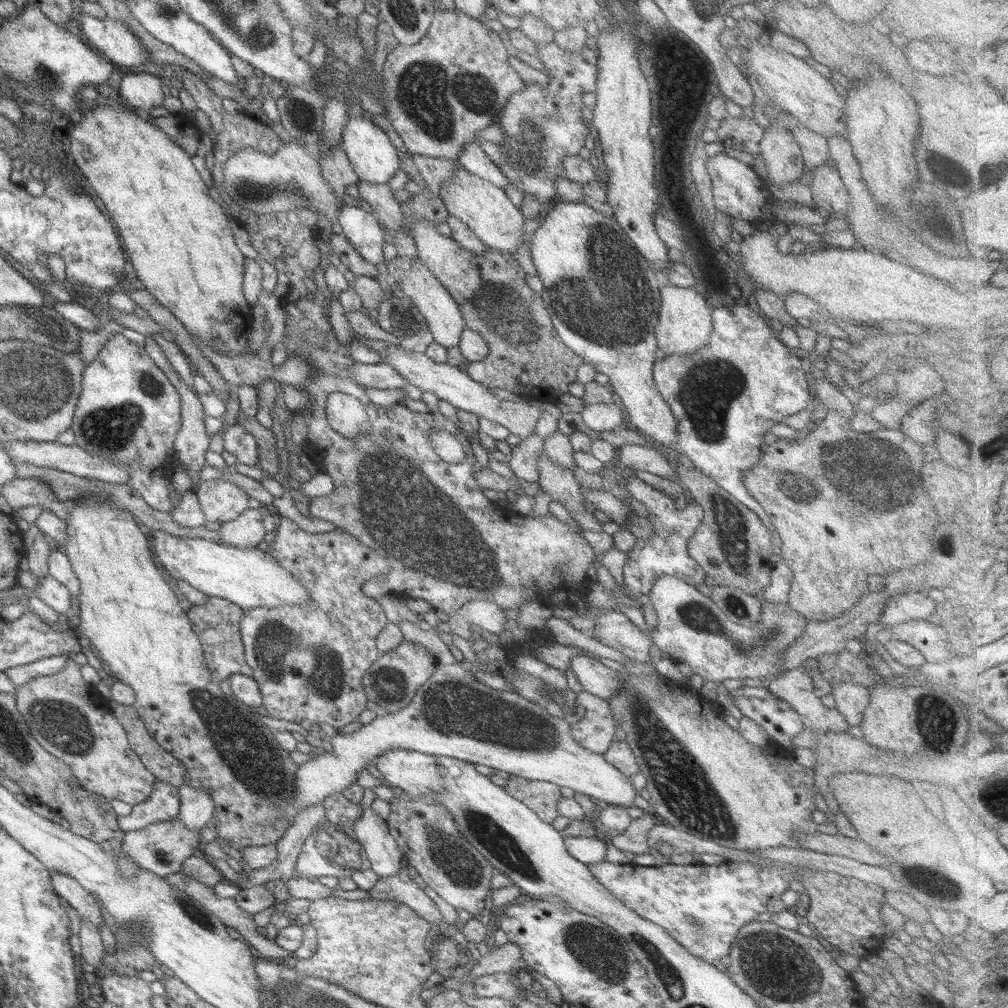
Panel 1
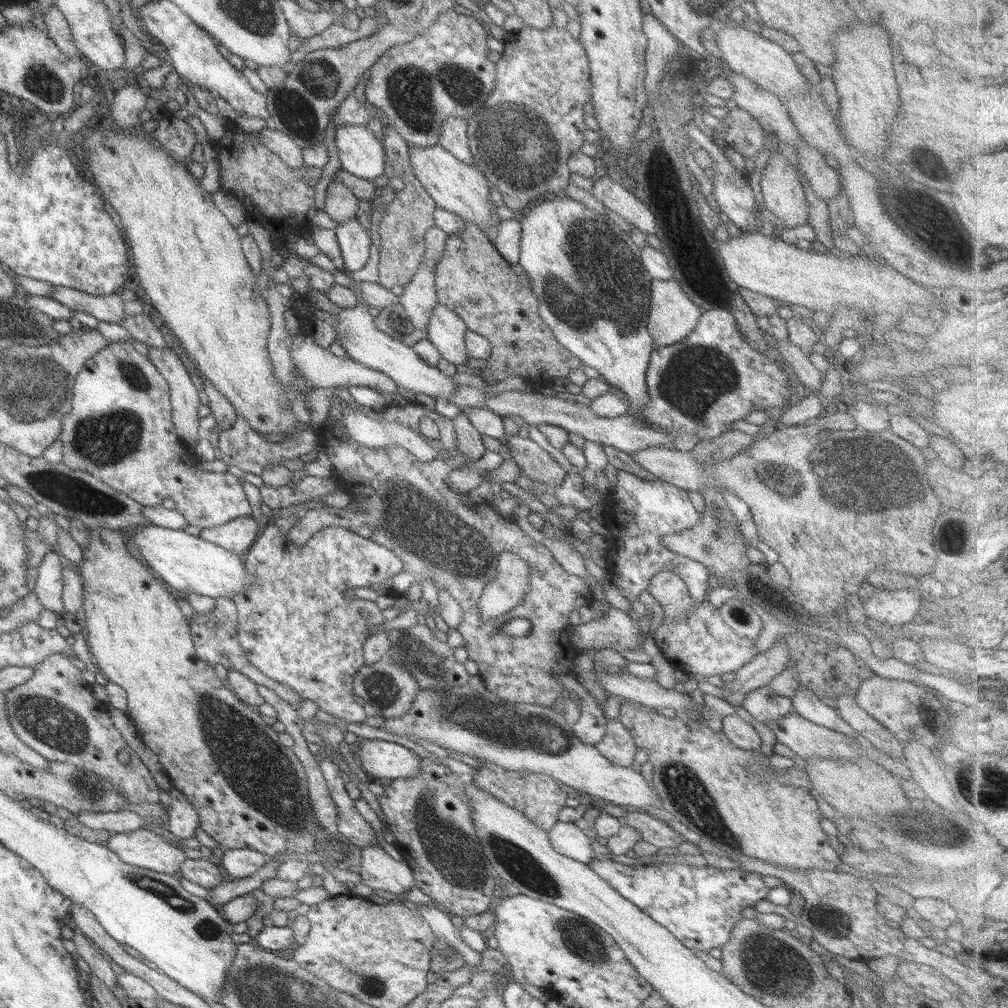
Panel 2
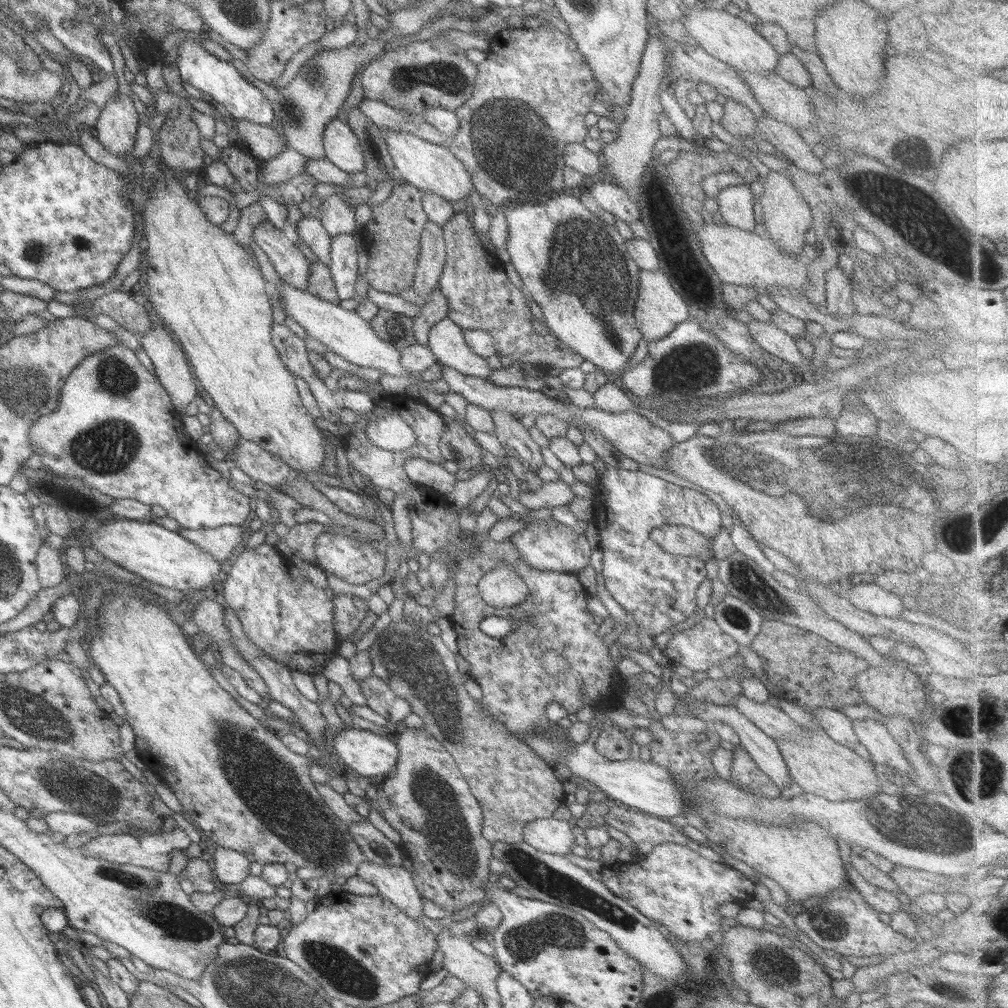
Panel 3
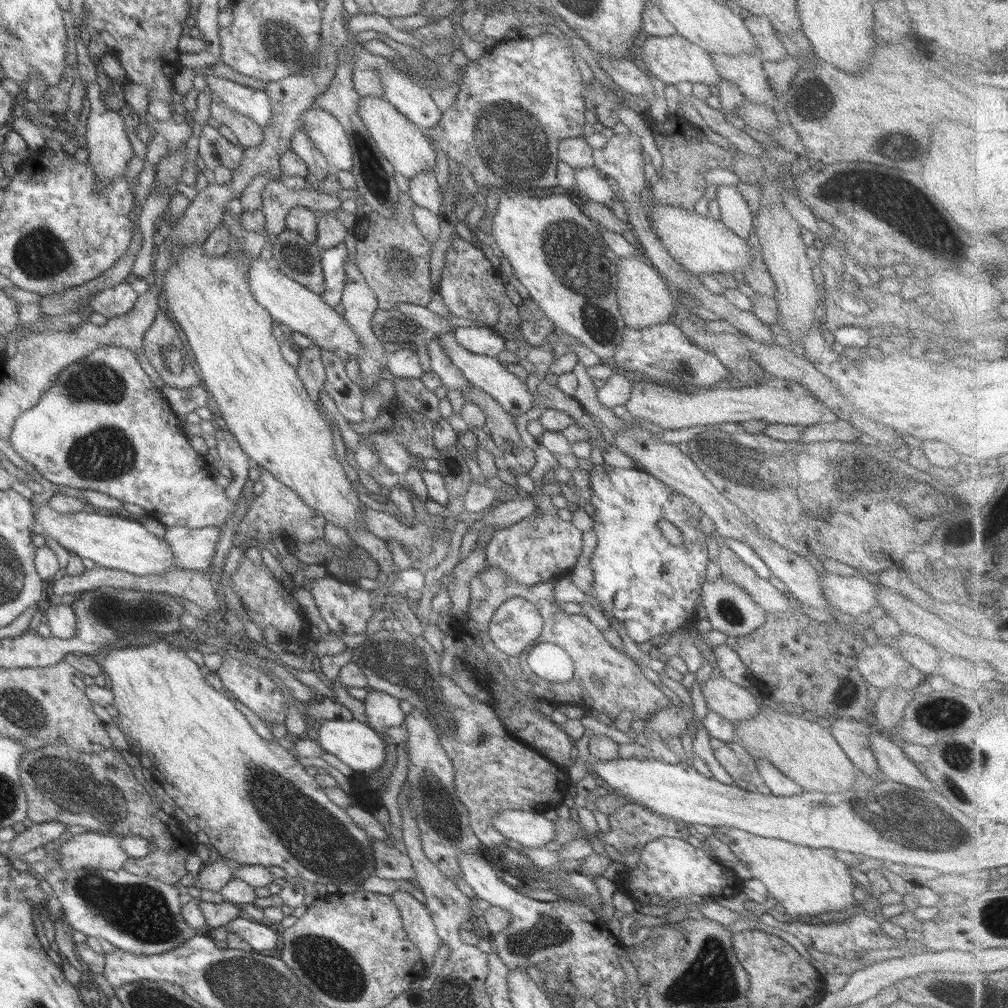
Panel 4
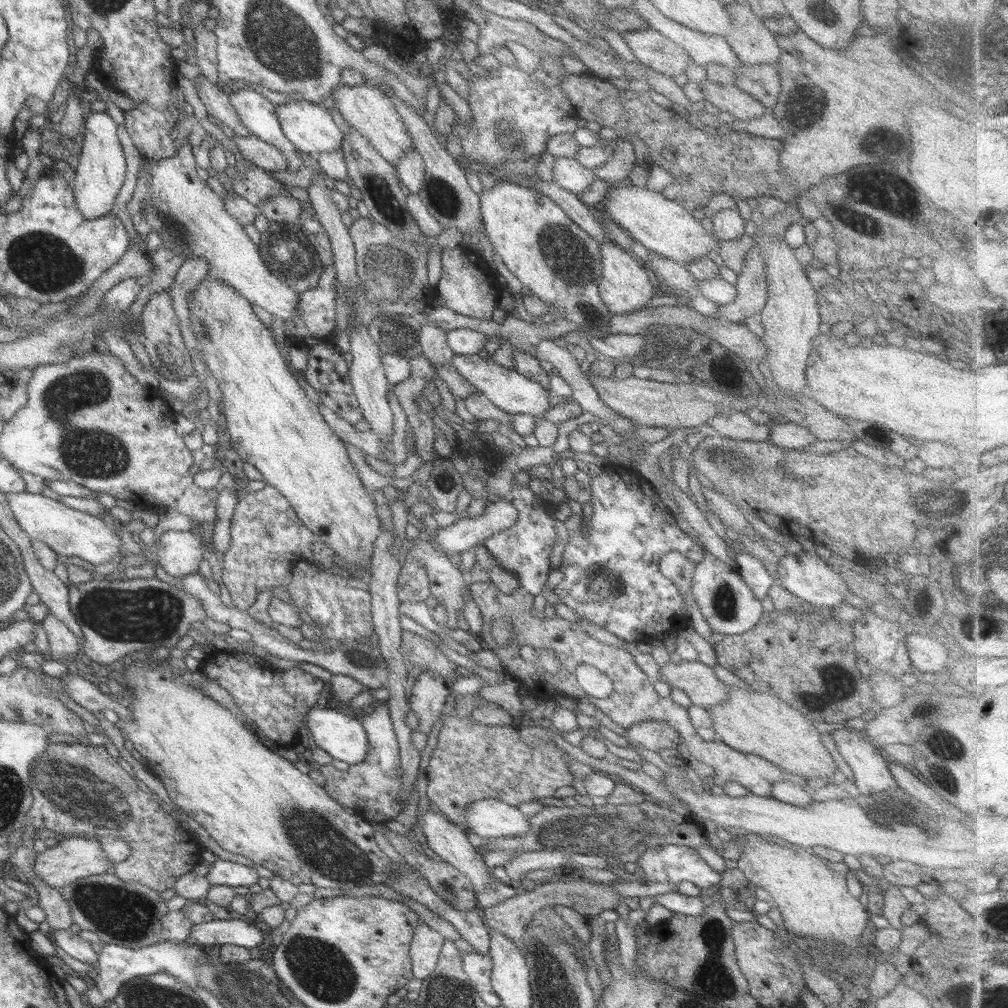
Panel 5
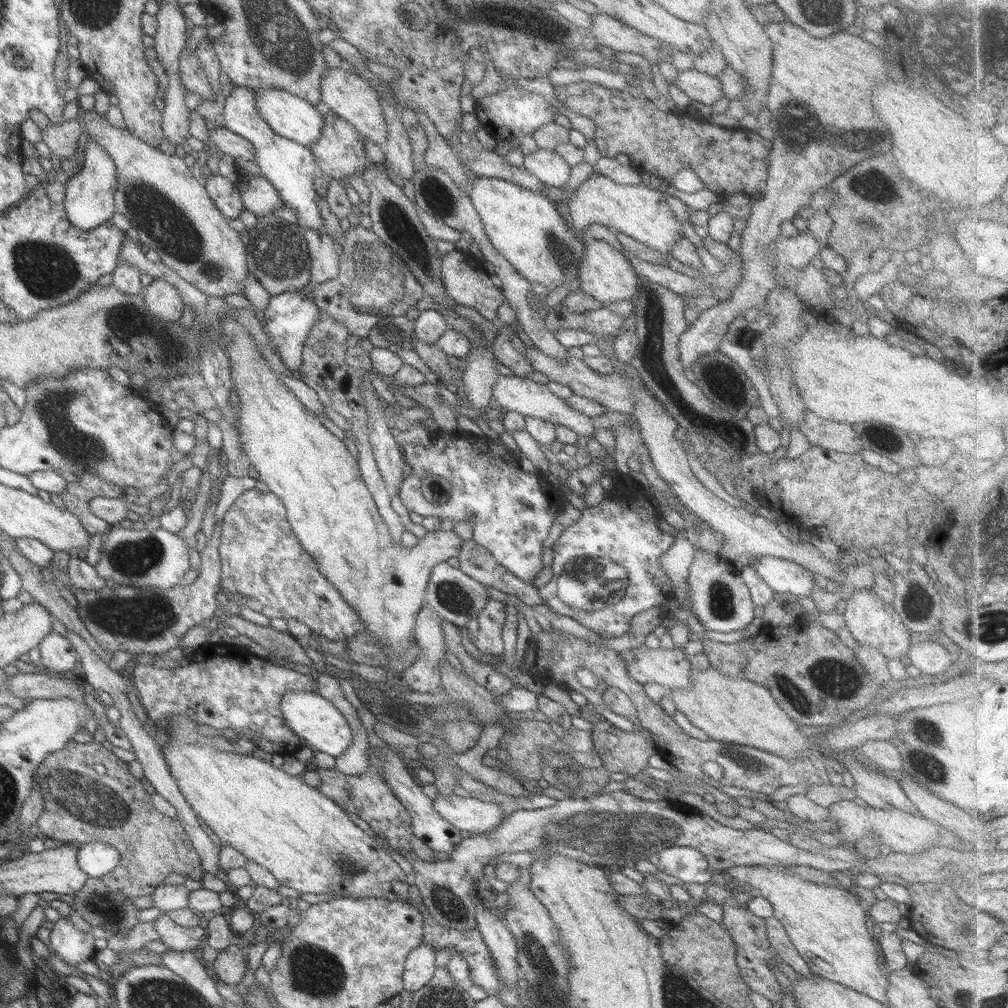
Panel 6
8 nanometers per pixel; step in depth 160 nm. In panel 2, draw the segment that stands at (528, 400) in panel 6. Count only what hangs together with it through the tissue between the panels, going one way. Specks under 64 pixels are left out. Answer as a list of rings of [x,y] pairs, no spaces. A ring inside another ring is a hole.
[[[436,304],[426,326],[425,338],[437,349],[440,358],[462,369],[467,358],[464,347],[464,334],[467,327],[451,310]]]

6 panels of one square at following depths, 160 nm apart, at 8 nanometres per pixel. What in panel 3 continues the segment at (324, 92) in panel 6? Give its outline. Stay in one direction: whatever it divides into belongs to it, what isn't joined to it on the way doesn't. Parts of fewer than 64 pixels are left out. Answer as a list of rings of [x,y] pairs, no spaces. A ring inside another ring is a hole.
[[[385,130],[382,134],[395,174],[400,176],[403,181],[420,192],[436,194],[448,203],[463,200],[464,204],[468,204],[468,194],[474,188],[471,178],[463,168],[463,164],[457,162],[457,158],[453,158],[453,154],[449,154],[445,147],[425,142],[424,139],[407,132]]]

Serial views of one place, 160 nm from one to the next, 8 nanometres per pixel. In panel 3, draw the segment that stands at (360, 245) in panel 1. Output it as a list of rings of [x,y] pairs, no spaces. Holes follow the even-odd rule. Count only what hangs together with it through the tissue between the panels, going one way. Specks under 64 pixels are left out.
[[[350,234],[330,238],[330,263],[327,264],[339,301],[355,298],[353,286],[357,280],[357,248]]]

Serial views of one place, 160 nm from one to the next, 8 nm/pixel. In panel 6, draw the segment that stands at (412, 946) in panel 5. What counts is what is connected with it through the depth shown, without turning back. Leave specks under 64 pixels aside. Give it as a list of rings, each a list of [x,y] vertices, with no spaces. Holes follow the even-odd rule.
[[[421,943],[407,956],[401,976],[401,990],[413,994],[423,988],[433,976],[435,965],[435,950],[432,946]]]

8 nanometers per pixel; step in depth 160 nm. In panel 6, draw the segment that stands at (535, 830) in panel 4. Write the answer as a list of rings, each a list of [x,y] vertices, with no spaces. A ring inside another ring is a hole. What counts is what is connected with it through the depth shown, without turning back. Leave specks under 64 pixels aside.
[[[439,793],[432,800],[432,809],[439,813],[441,818],[444,818],[447,822],[450,822],[457,830],[461,832],[469,832],[470,835],[478,835],[501,824],[504,820],[504,810],[495,803],[481,802],[475,797],[467,796],[464,793],[459,795],[447,795],[441,796]]]

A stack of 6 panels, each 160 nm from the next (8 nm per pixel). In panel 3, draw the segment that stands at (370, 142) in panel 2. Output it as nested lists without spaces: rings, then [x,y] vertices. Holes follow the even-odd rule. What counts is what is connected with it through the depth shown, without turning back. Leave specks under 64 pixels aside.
[[[333,117],[323,129],[324,159],[345,173],[363,172],[363,156],[355,135],[345,121]]]

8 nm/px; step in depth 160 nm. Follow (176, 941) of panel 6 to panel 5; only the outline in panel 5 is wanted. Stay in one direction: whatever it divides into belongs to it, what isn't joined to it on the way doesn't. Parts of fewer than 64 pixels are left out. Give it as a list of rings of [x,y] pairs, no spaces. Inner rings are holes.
[[[213,919],[209,922],[192,925],[185,942],[202,948],[229,943],[249,949],[263,944],[263,934],[254,925],[241,919]]]

